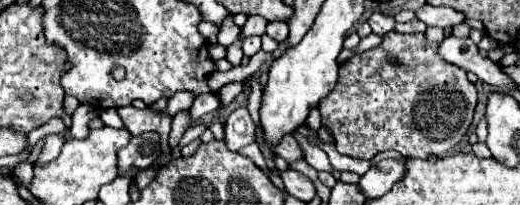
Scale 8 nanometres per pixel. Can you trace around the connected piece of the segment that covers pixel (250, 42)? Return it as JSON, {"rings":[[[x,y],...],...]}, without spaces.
{"rings":[[[252,35],[252,37],[242,37],[242,51],[246,57],[252,57],[254,53],[260,51],[260,37],[258,35]]]}

